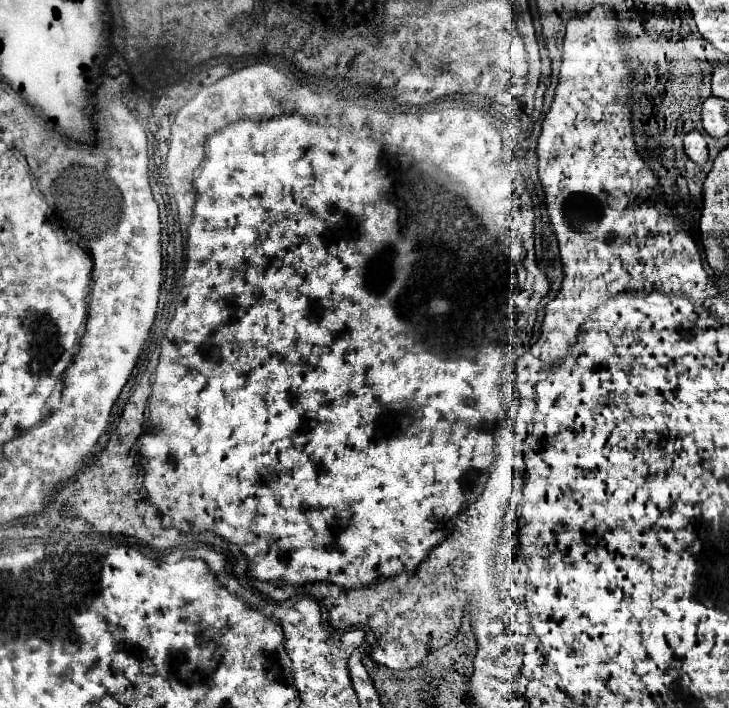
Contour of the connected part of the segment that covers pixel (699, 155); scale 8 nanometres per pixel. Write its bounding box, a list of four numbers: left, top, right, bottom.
[684,131,708,165]

